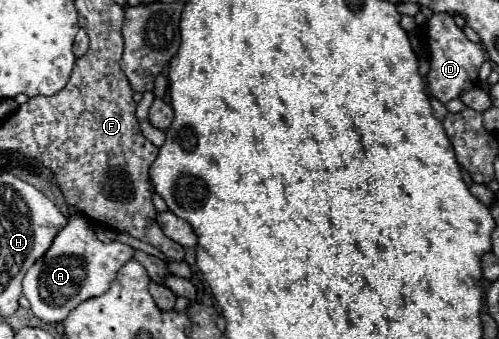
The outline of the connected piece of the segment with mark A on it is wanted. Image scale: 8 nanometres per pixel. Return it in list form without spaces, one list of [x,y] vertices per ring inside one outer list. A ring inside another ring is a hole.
[[[70,215],[68,225],[54,237],[46,255],[42,255],[24,277],[24,295],[30,301],[32,313],[44,323],[64,321],[76,305],[106,293],[118,269],[130,261],[132,255],[134,249],[120,241],[102,243],[90,229],[86,217]]]

